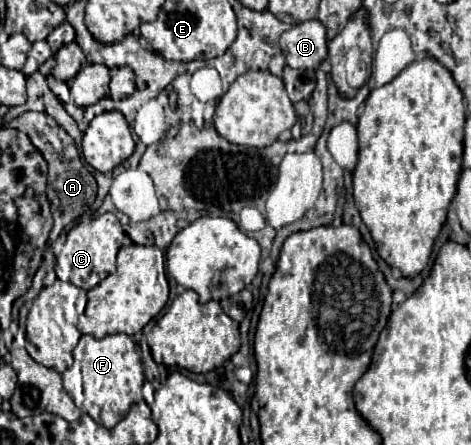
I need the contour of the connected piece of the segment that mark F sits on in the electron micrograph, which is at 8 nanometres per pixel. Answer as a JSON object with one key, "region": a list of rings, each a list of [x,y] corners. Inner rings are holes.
{"region":[[[113,334],[105,338],[83,336],[73,350],[73,366],[63,372],[63,386],[73,398],[75,406],[89,414],[97,424],[113,428],[133,404],[141,402],[141,388],[145,382],[141,358],[135,342],[127,334]]]}

